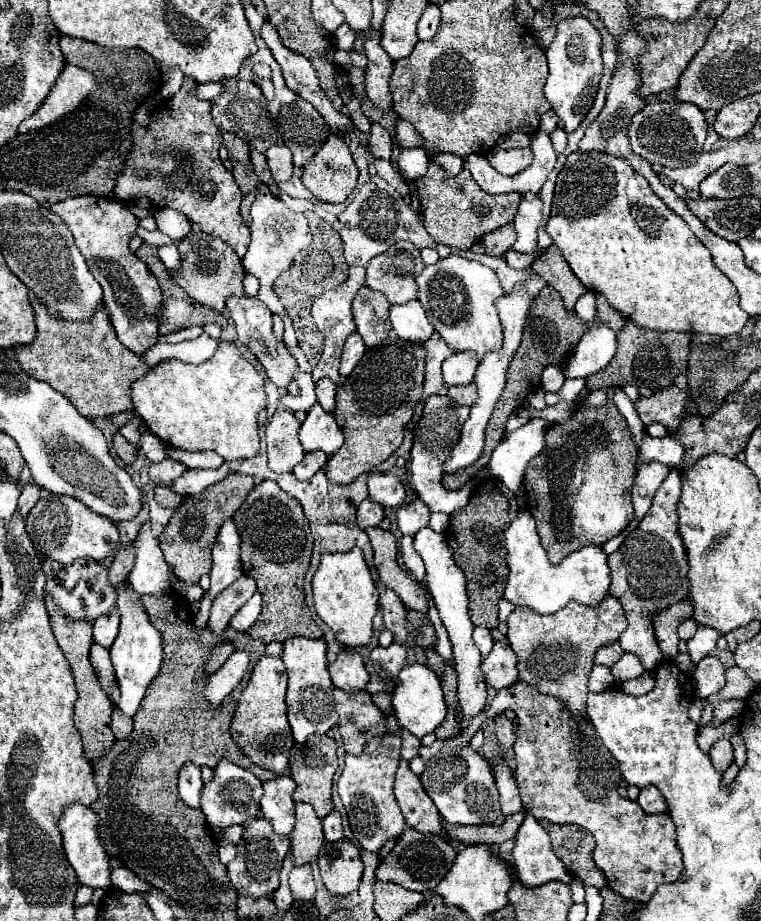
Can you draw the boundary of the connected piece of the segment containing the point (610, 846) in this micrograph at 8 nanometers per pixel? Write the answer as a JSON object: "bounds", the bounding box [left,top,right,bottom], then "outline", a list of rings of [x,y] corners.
{"bounds":[474,682,682,902],"outline":[[[516,682],[496,694],[490,708],[480,712],[474,720],[482,722],[484,716],[494,716],[500,710],[514,710],[518,718],[517,738],[514,743],[516,759],[516,784],[520,790],[520,798],[524,810],[530,810],[536,820],[550,820],[554,824],[578,824],[588,830],[596,840],[594,862],[604,872],[608,888],[618,892],[620,896],[634,902],[648,902],[660,884],[676,882],[682,874],[682,854],[676,848],[676,832],[668,814],[646,814],[636,802],[628,798],[620,798],[618,784],[622,774],[618,770],[618,762],[614,756],[602,746],[600,738],[592,722],[574,720],[570,712],[562,706],[562,702],[554,696],[544,696],[536,688],[526,686],[524,682]]]}

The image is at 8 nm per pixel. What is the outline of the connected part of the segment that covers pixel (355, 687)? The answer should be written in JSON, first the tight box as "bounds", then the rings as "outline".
{"bounds":[330,650,368,694],"outline":[[[342,650],[336,662],[330,664],[330,678],[336,688],[348,694],[362,692],[368,682],[368,672],[364,668],[362,656],[352,650]]]}

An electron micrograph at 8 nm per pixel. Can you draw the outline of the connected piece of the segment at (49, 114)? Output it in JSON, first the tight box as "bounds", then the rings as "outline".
{"bounds":[20,64,98,134],"outline":[[[66,64],[62,68],[62,76],[56,78],[56,82],[50,88],[50,94],[44,98],[42,106],[30,118],[22,120],[20,132],[28,134],[32,130],[40,130],[48,124],[54,124],[68,112],[76,110],[84,102],[84,98],[88,98],[96,90],[98,90],[98,82],[96,82],[94,74],[90,74],[78,66]]]}

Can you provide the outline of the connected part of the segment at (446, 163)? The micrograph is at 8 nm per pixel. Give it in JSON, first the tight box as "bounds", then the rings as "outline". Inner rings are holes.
{"bounds":[434,152,464,176],"outline":[[[440,152],[438,156],[434,156],[434,162],[438,166],[442,166],[446,172],[450,172],[450,174],[456,176],[460,172],[460,166],[464,164],[464,158],[454,156],[454,154],[448,154],[448,152]]]}

